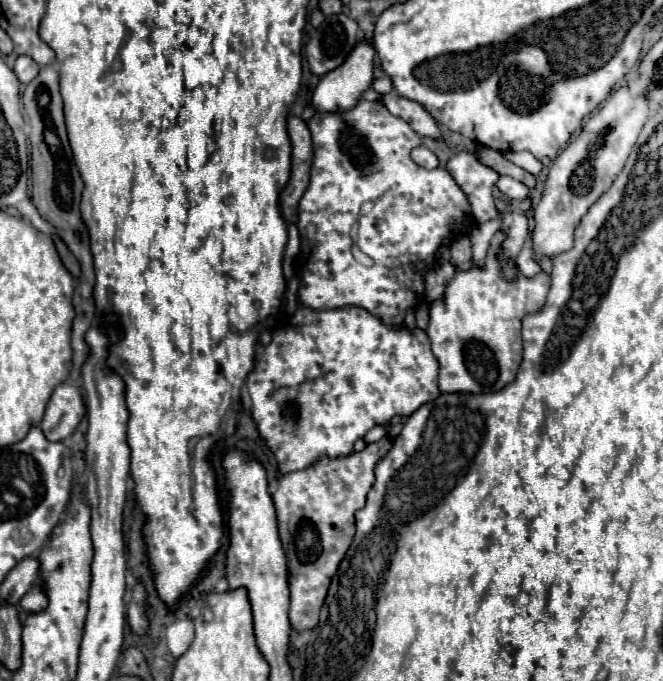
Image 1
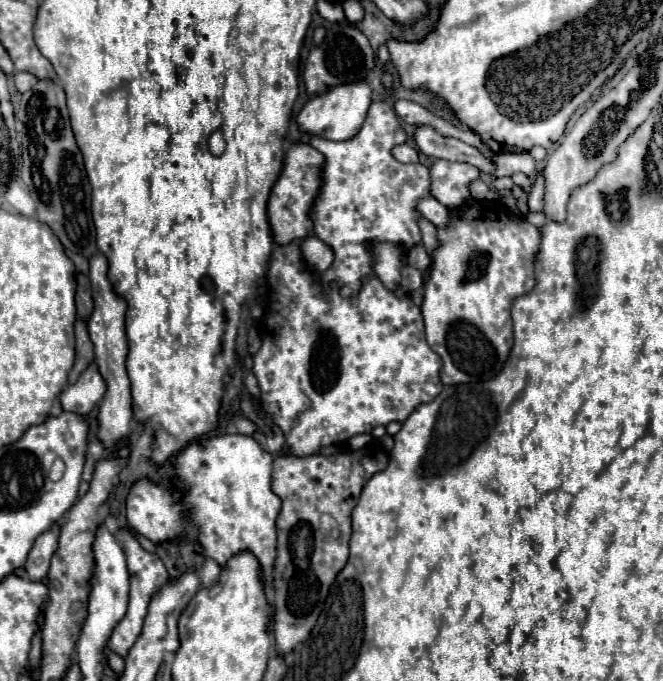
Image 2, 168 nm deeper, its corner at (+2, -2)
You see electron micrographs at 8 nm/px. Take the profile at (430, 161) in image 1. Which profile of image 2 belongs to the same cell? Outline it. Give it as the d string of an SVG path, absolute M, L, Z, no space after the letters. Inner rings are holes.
M406 143L394 147L394 149L392 149L392 155L394 155L398 161L402 161L402 163L418 163L418 161L420 161L418 151L416 151L414 147L406 145Z

